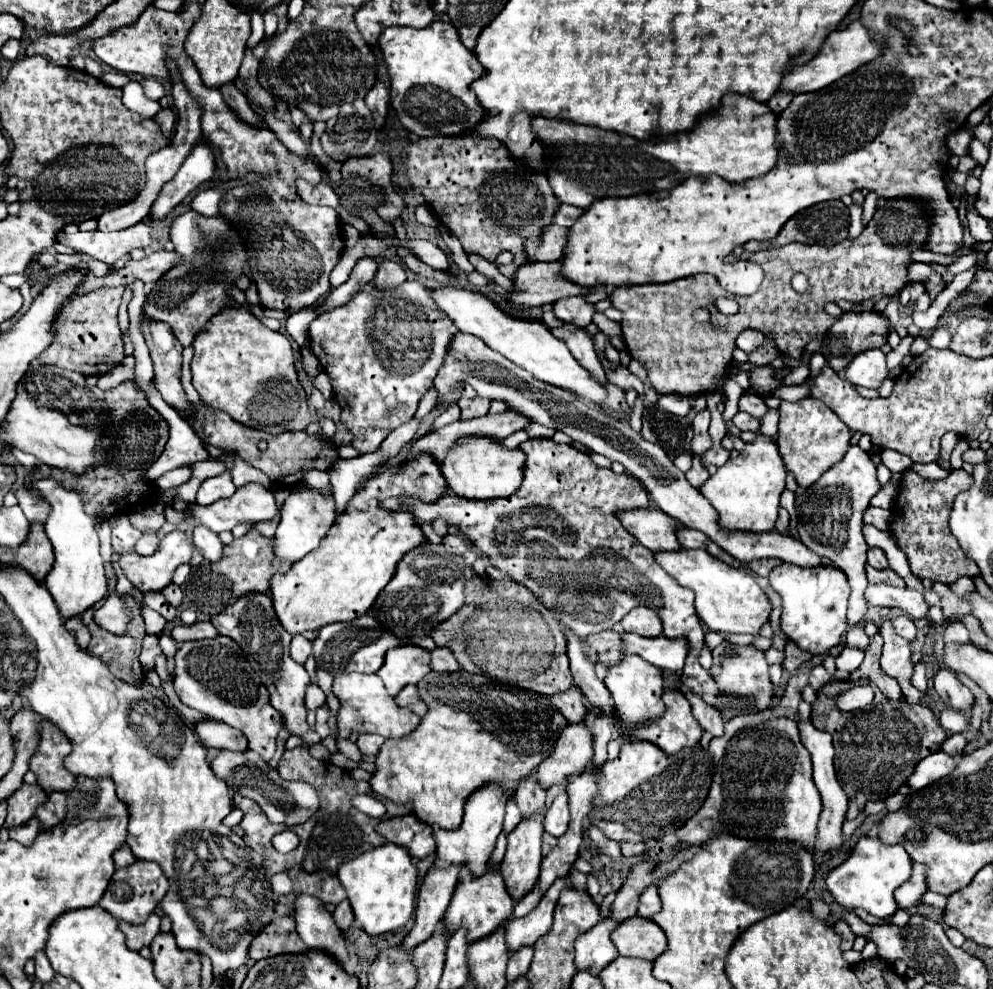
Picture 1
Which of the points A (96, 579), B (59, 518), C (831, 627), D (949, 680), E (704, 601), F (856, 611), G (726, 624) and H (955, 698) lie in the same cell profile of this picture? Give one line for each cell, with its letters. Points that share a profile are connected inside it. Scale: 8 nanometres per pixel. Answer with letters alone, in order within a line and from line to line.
A B
C
D H
E G
F

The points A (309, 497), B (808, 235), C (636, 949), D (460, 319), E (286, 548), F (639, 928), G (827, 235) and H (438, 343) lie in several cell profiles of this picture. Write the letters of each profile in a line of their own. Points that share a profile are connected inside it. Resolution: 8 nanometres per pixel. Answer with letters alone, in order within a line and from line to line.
A E
B G
C F
D
H

